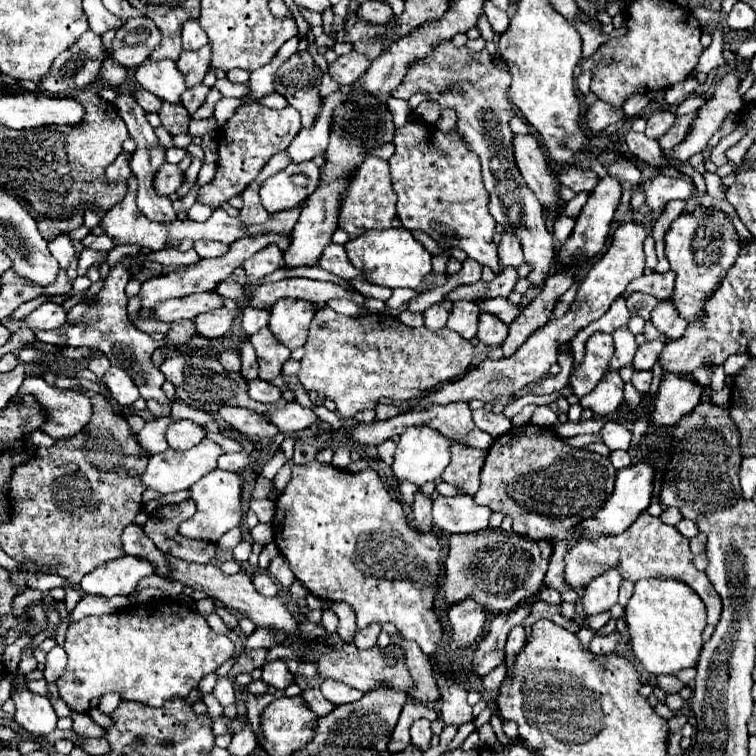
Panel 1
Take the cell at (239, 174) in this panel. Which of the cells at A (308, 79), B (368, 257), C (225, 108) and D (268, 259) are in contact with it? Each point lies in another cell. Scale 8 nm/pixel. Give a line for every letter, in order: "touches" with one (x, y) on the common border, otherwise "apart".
A: touches (298, 112)
B: apart
C: touches (231, 116)
D: apart

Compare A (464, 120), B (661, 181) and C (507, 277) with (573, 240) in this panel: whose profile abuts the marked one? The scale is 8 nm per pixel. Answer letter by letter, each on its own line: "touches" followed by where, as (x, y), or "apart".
A: touches (555, 255)
B: apart
C: apart

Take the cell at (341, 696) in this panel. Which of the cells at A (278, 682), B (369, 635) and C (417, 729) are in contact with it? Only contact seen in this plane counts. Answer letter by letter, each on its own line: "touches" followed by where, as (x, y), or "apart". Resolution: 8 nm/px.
A: apart
B: apart
C: apart

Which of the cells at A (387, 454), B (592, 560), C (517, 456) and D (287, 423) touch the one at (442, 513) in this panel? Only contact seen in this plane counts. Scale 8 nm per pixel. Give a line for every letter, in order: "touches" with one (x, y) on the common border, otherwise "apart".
A: apart
B: apart
C: touches (481, 504)
D: apart

